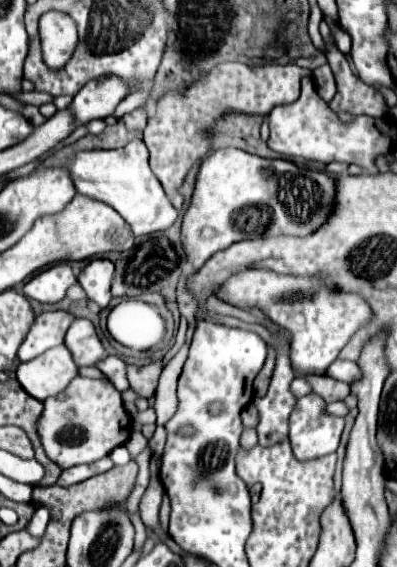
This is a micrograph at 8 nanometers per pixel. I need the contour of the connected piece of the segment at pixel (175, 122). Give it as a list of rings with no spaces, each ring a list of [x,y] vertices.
[[[221,63],[219,67],[215,67],[205,79],[199,79],[195,85],[191,85],[185,93],[167,93],[159,105],[157,105],[157,115],[153,115],[145,127],[145,145],[149,149],[149,163],[151,163],[151,171],[157,175],[157,179],[161,181],[163,189],[167,193],[175,191],[187,171],[191,169],[191,165],[205,157],[211,147],[207,137],[203,135],[203,131],[215,123],[215,119],[219,115],[223,115],[225,111],[241,111],[241,113],[251,113],[251,115],[267,115],[273,107],[283,105],[283,103],[293,103],[299,97],[299,87],[301,87],[301,79],[303,77],[311,77],[313,73],[309,69],[303,67],[295,67],[295,63],[287,65],[267,65],[267,67],[247,67],[243,63]]]

